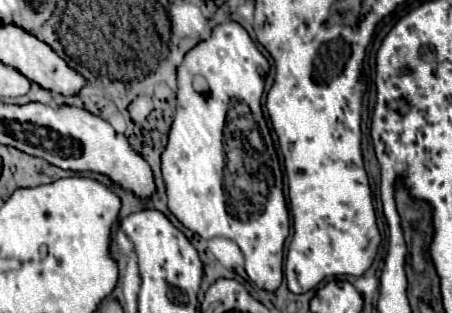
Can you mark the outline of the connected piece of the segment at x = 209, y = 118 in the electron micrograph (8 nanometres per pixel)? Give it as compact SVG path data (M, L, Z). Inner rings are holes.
M236 22L216 26L206 42L200 42L194 50L190 50L184 58L184 64L178 70L178 106L166 150L162 152L162 176L166 182L170 212L188 230L206 240L214 236L234 240L244 254L246 260L244 270L248 278L258 288L274 292L282 284L284 276L284 242L290 234L290 218L282 192L282 170L278 162L278 153L261 109L260 100L268 70L270 70L268 60L256 48L248 32ZM194 76L204 76L208 90L198 92L194 88Z

